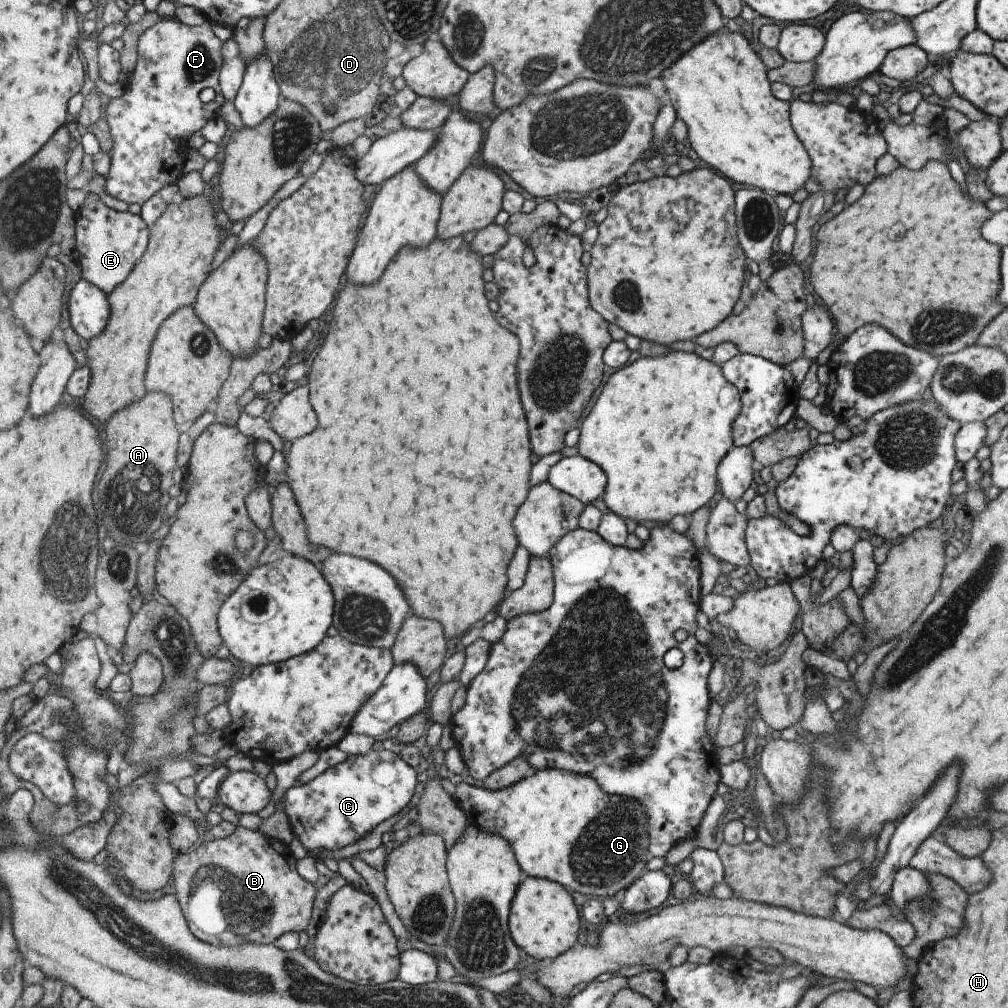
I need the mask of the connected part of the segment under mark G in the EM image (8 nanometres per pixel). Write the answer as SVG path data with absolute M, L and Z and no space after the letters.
M545 767L501 790L485 790L483 786L460 782L454 786L451 797L469 825L483 828L491 836L497 834L501 840L509 842L523 877L543 878L567 890L603 899L620 895L645 871L649 859L645 810L633 800L607 796L589 776Z

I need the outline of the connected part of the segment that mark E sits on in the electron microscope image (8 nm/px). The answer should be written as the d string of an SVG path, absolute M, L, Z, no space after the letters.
M96 193L88 194L76 222L76 248L73 255L82 268L82 278L111 294L132 274L150 243L151 232L138 214L109 208Z

